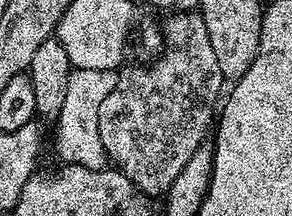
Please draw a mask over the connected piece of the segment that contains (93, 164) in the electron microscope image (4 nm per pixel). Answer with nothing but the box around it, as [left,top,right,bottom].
[53,69,119,169]

